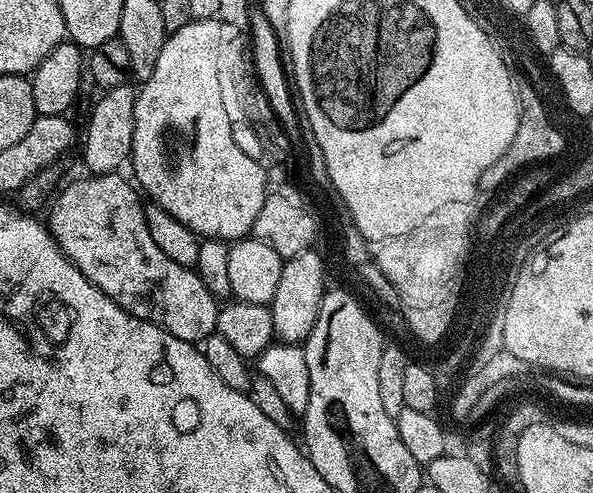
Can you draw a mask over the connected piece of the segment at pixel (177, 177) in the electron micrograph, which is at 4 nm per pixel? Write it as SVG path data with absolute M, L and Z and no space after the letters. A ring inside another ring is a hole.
M192 19L189 24L182 26L182 30L169 35L162 46L162 54L158 54L158 66L154 66L154 74L150 74L150 78L143 81L142 87L136 93L130 168L136 171L135 183L142 189L143 195L151 203L162 206L162 210L178 218L178 222L185 224L191 232L201 238L235 242L245 239L251 233L258 218L258 210L262 210L266 189L258 162L242 154L240 141L228 129L226 112L232 112L232 116L239 120L250 121L258 128L257 132L265 135L265 141L275 152L284 149L289 142L263 92L255 70L251 43L220 48L223 31L225 29L219 19ZM218 88L224 88L224 104L228 104L226 110L220 108Z

